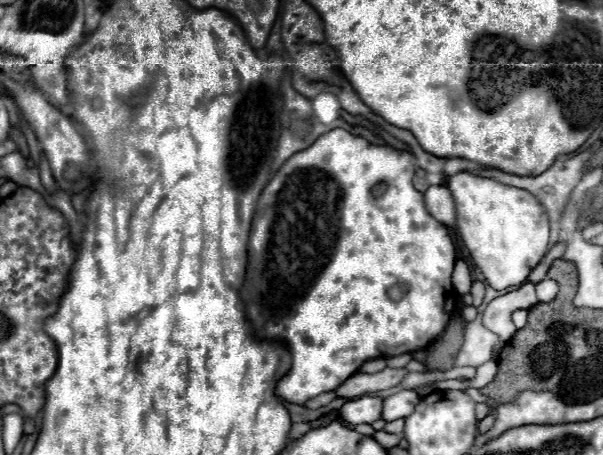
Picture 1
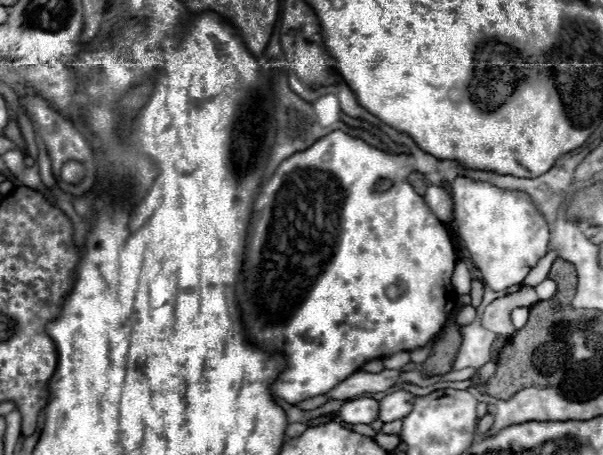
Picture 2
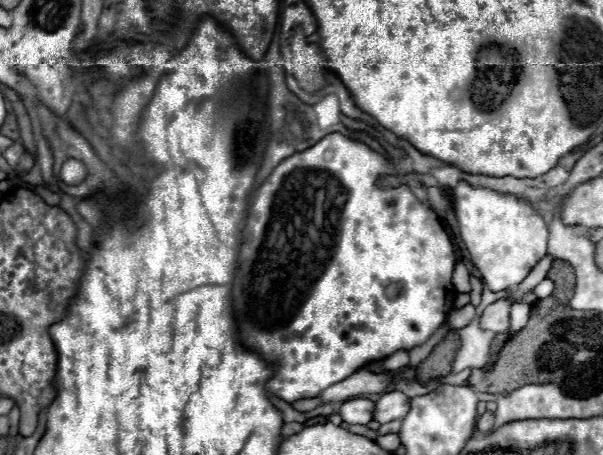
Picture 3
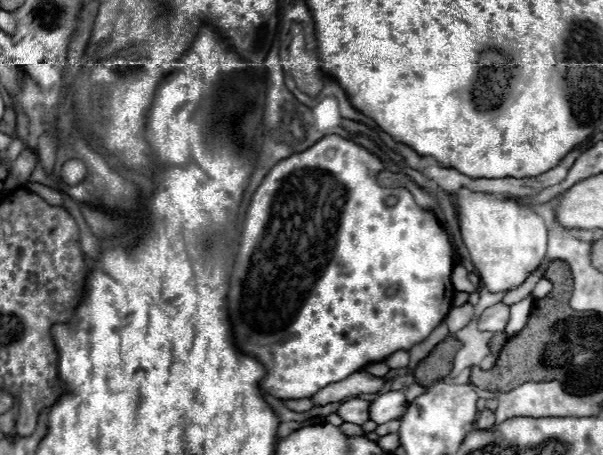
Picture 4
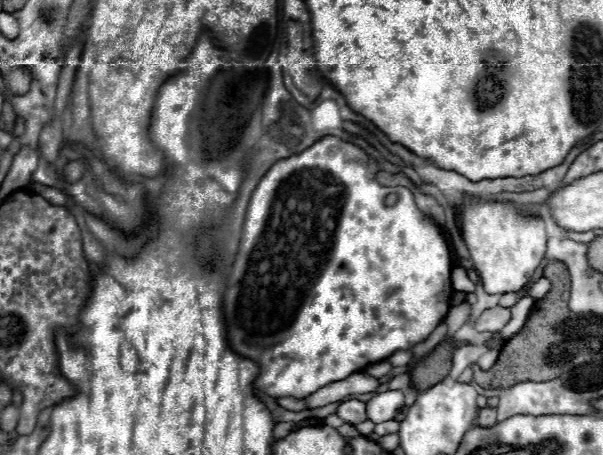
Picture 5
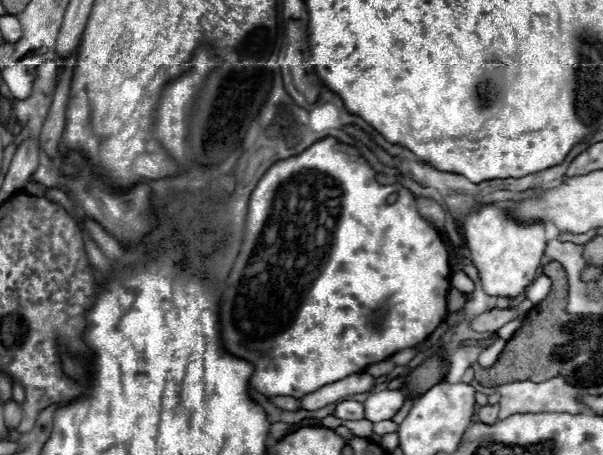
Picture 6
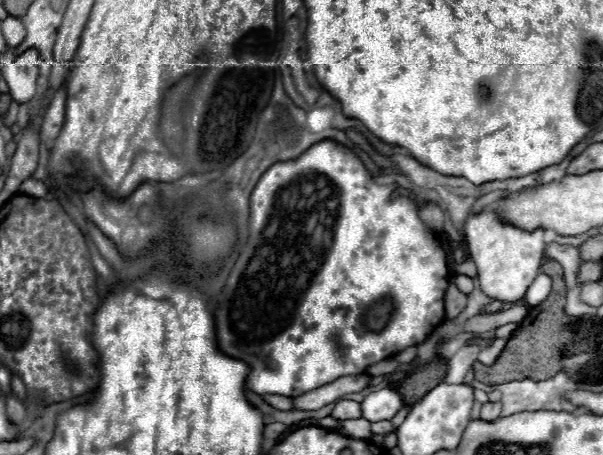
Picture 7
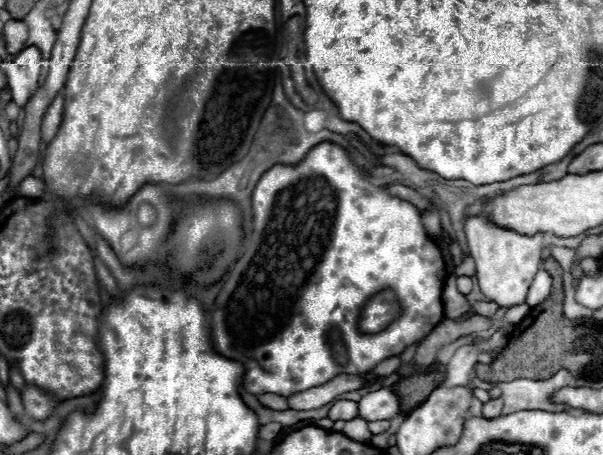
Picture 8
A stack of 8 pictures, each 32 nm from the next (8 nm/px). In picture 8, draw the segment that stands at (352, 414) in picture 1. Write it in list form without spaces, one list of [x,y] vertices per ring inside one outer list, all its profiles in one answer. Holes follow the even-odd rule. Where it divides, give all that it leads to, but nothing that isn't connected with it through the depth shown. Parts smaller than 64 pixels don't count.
[[[338,400],[328,412],[330,420],[352,420],[358,416],[358,404],[352,400]]]

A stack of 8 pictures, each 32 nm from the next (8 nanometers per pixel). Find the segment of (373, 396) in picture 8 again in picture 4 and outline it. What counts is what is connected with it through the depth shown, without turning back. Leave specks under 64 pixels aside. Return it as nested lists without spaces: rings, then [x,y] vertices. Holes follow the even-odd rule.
[[[392,390],[392,392],[384,392],[378,394],[376,400],[370,402],[370,420],[374,420],[376,424],[384,424],[388,420],[396,420],[406,412],[408,404],[402,392]]]

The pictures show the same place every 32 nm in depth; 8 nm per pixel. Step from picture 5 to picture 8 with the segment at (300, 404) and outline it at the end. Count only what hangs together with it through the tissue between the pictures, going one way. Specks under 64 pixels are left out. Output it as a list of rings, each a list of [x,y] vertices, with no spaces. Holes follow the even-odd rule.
[[[258,394],[256,398],[266,408],[272,408],[272,410],[288,410],[288,404],[286,404],[286,398],[284,396],[278,396],[278,394]]]

